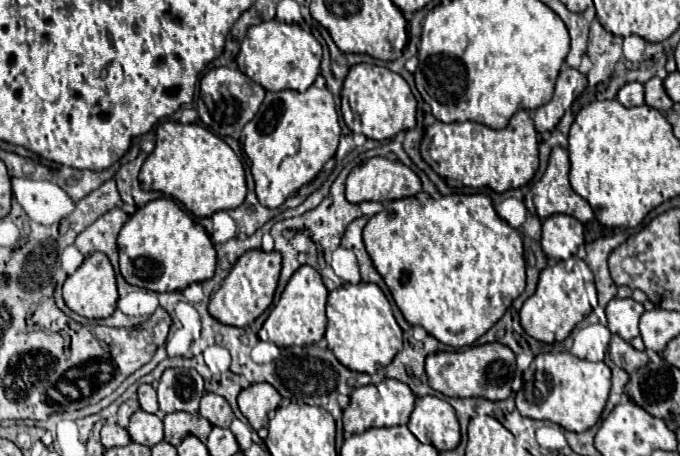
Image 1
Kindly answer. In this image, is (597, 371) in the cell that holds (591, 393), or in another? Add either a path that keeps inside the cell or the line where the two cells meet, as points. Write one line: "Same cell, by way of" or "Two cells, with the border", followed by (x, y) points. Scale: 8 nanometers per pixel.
Same cell, by way of (590, 382)

